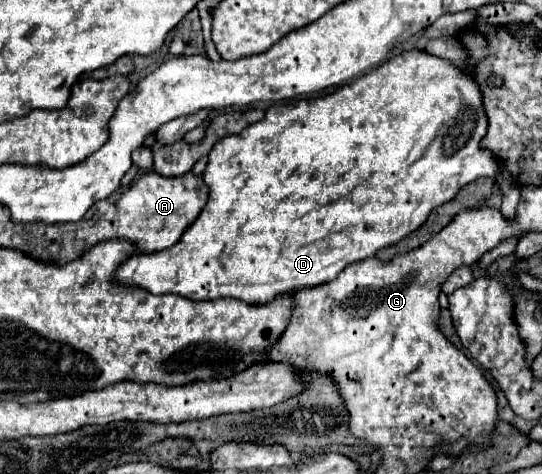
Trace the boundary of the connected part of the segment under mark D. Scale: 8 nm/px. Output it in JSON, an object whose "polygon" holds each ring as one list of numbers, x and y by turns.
{"polygon":[[407,50,391,60,383,62,377,70,367,72,365,76,353,80,351,84,341,86,333,94,325,94,319,98,309,100,295,100,287,104,277,104,267,108,265,118,253,126,247,126,241,134,227,136,219,140,211,154,209,164,203,172,205,184,209,186,209,202,201,210,199,218,193,226,185,230,181,240,161,252,153,254,135,254,131,256,119,270,117,280,121,284,141,286,153,294,181,294,189,300,215,300,215,298,235,298,247,304,265,304,273,300,277,294,293,292,305,286,319,286,339,276,339,272,359,260,365,260,377,254,381,248,391,246,417,230,433,208,449,202,463,186,479,180,479,178,495,178,497,174,497,160,489,150,481,150,479,142,487,132,487,116,483,110,481,92,475,80,465,74,461,68,455,68,451,62,437,58,425,50]]}

